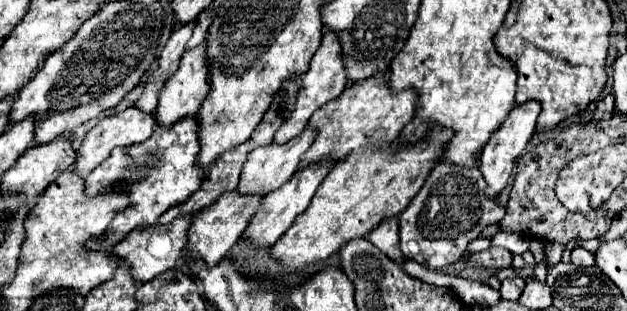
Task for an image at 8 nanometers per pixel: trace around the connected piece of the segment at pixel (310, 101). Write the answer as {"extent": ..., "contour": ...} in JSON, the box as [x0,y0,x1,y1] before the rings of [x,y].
{"extent":[275,30,347,144],"contour":[[[325,30],[323,42],[321,42],[319,50],[315,52],[315,56],[311,58],[309,70],[307,70],[307,74],[305,74],[305,78],[303,78],[303,88],[299,90],[297,106],[295,106],[295,110],[291,112],[291,116],[281,124],[281,128],[279,128],[277,134],[275,134],[275,142],[277,142],[277,144],[283,144],[283,142],[287,142],[289,138],[293,138],[295,134],[299,134],[299,132],[307,126],[311,114],[313,114],[319,106],[323,106],[325,102],[333,100],[335,96],[339,96],[339,94],[345,90],[345,86],[347,86],[347,70],[345,70],[345,62],[343,62],[343,58],[341,58],[341,52],[339,52],[339,50],[341,50],[339,36],[333,34],[331,30]]]}

